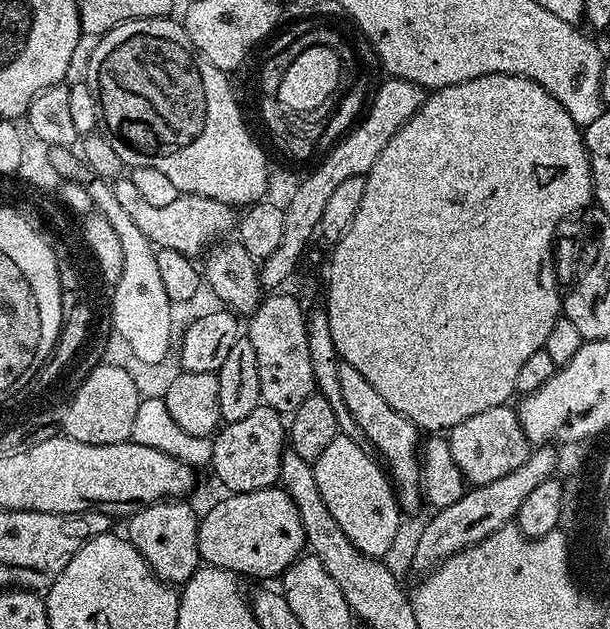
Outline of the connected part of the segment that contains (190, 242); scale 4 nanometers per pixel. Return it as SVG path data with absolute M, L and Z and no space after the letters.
M128 177L115 178L112 186L116 193L116 201L120 201L124 213L128 213L132 221L136 221L140 233L144 233L144 237L148 237L155 248L167 247L176 249L178 253L198 257L219 237L229 236L226 234L229 231L231 234L235 230L236 211L228 203L221 203L203 195L182 193L176 201L171 201L168 205L151 205L150 202L144 201L144 197L140 197L136 185L132 185Z

